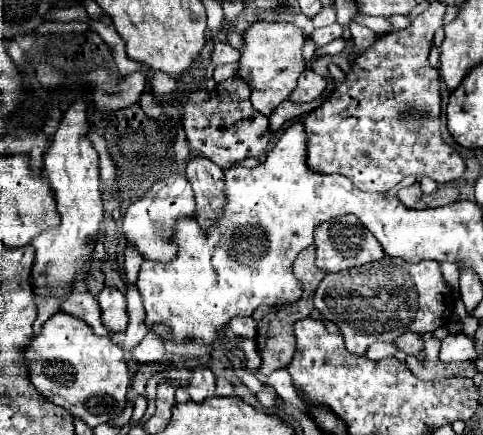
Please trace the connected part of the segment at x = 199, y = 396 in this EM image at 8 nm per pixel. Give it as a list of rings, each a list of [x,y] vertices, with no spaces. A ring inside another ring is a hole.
[[[197,366],[193,378],[187,386],[191,402],[205,402],[209,396],[215,396],[215,376],[207,366]]]

